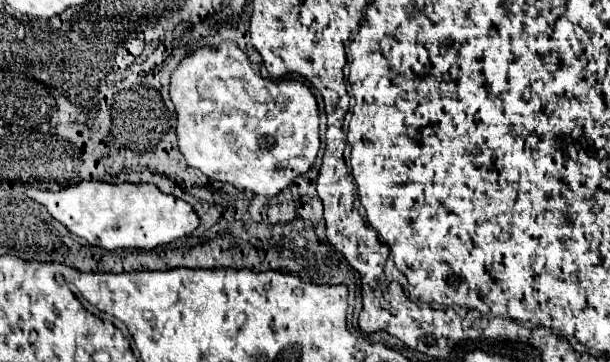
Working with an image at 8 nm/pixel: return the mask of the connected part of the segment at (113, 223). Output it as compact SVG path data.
M82 181L62 191L28 189L26 195L42 203L74 235L88 239L96 247L112 249L154 249L190 235L198 227L196 211L182 199L164 195L152 183L102 183Z

